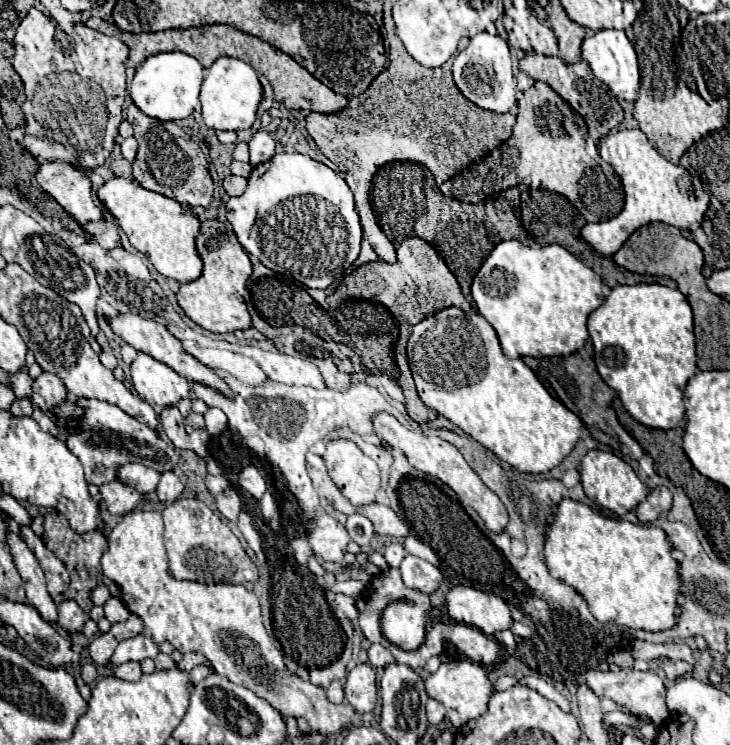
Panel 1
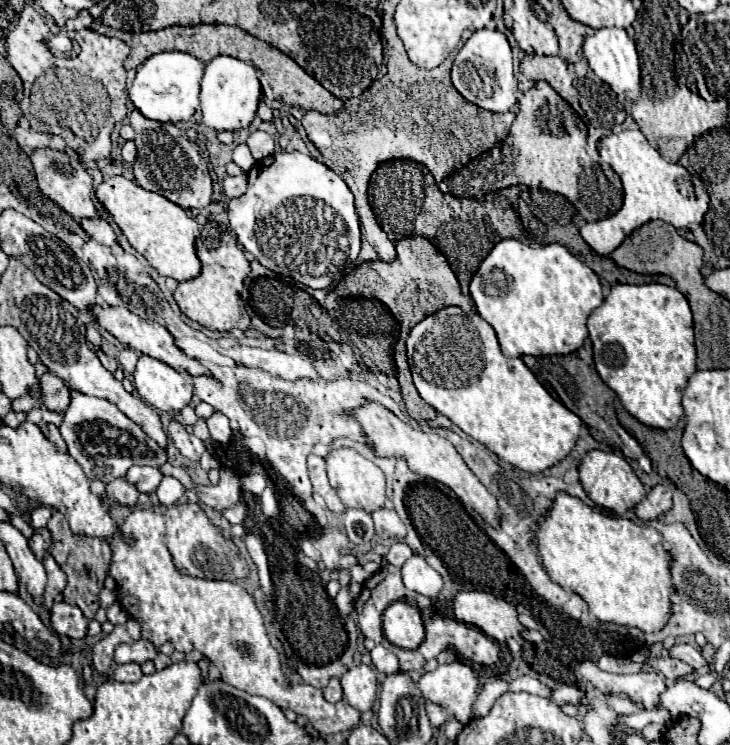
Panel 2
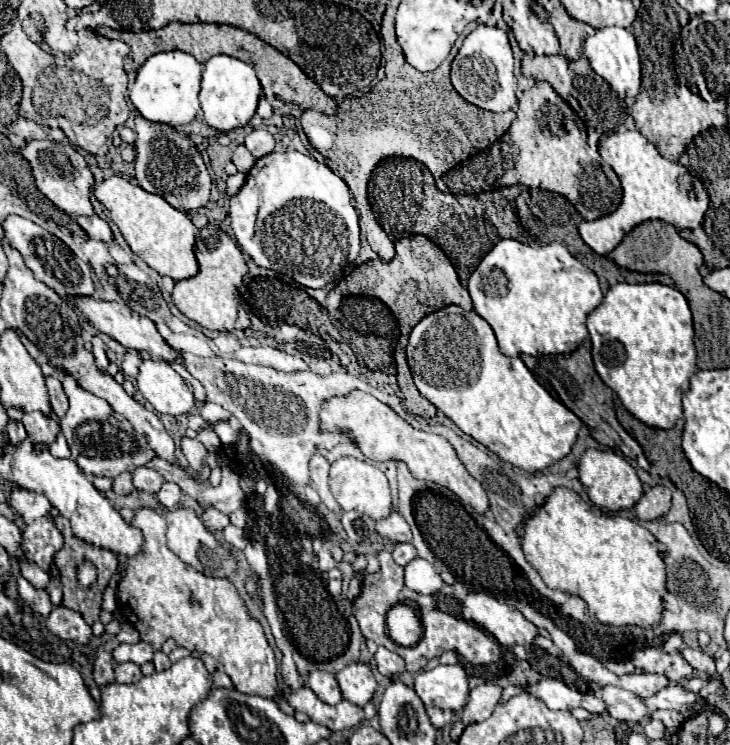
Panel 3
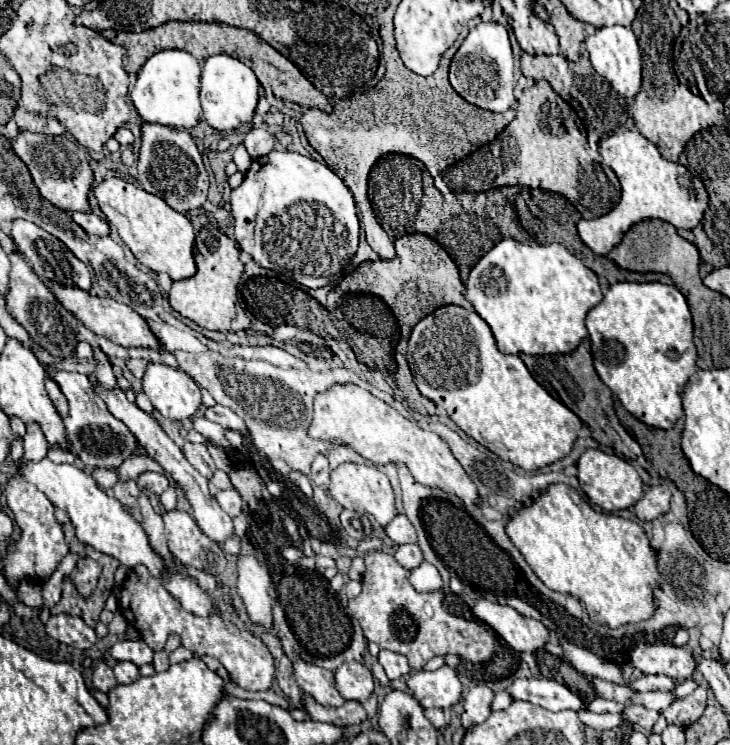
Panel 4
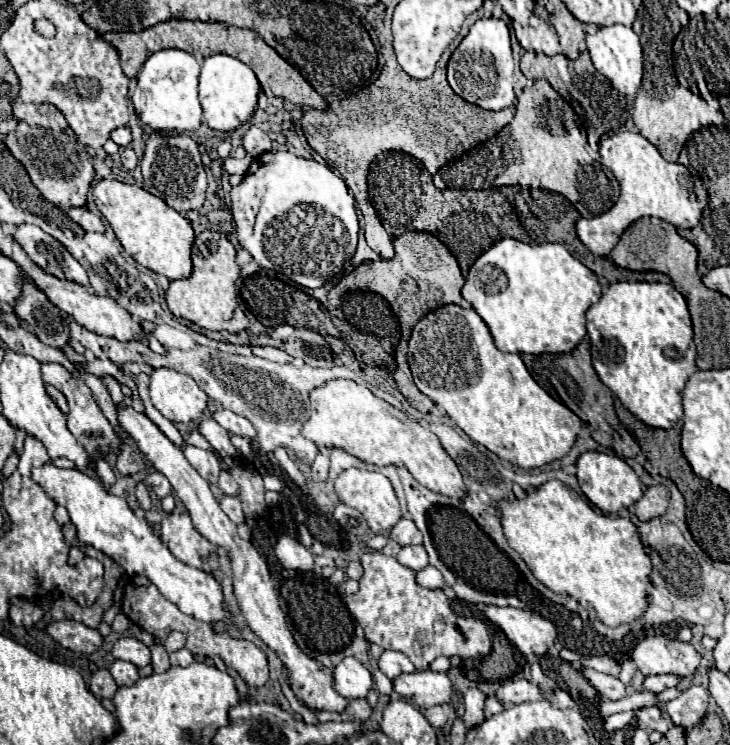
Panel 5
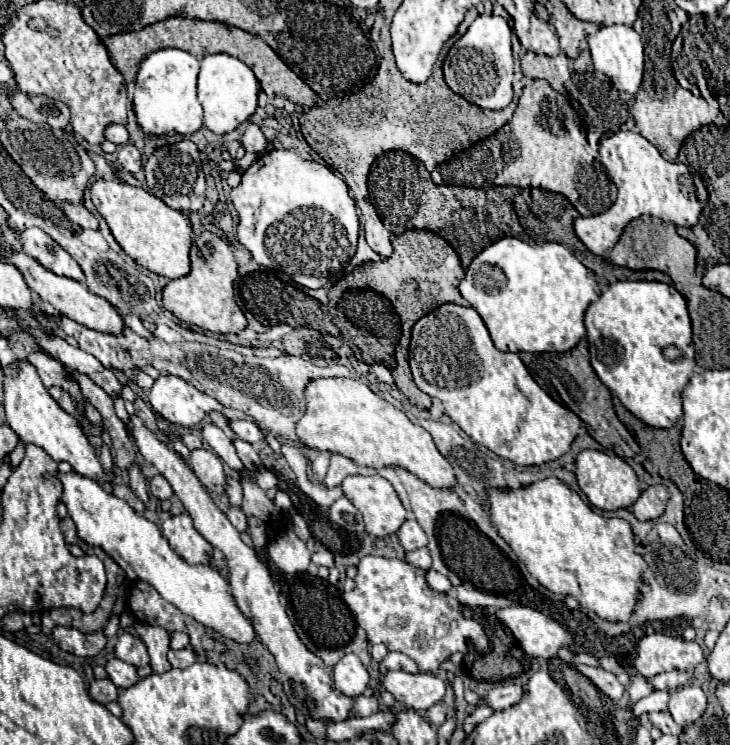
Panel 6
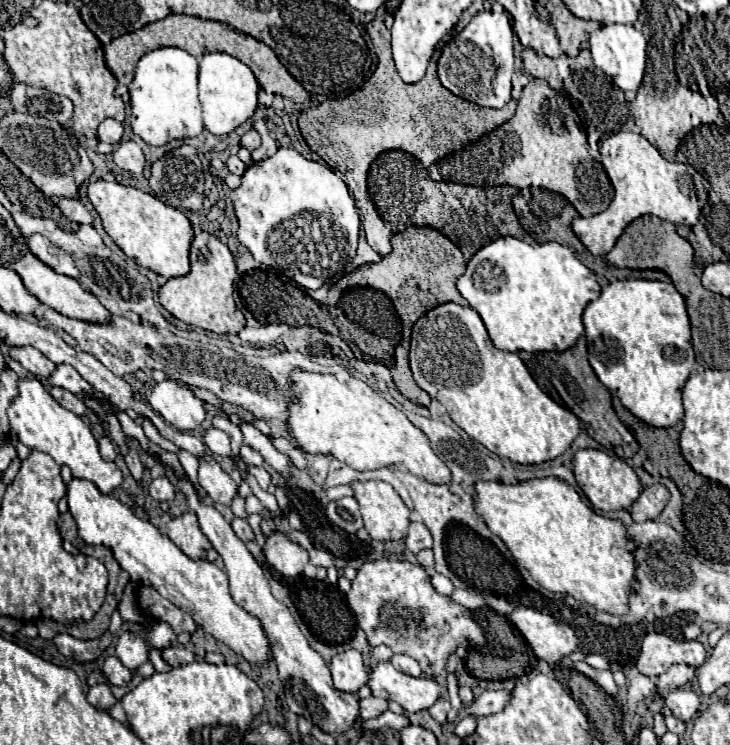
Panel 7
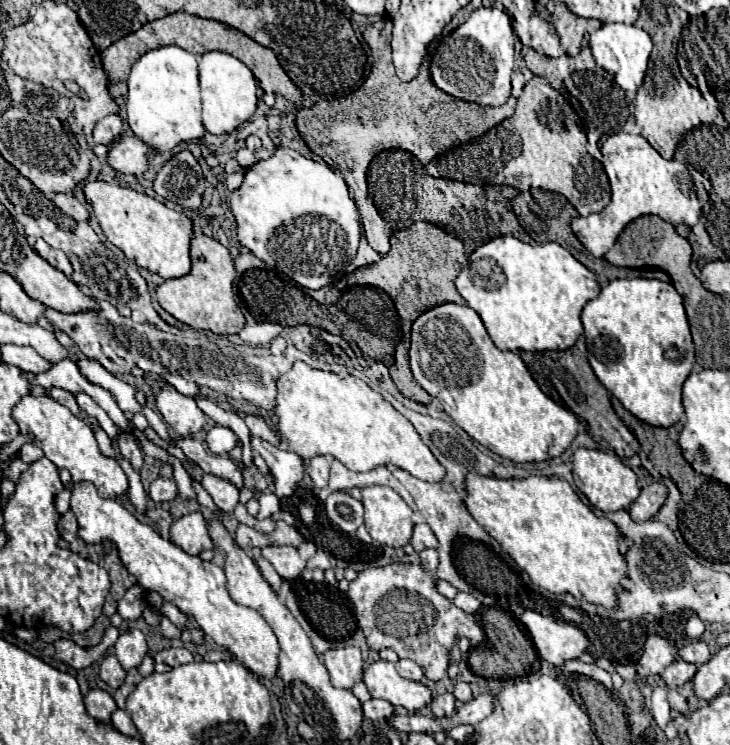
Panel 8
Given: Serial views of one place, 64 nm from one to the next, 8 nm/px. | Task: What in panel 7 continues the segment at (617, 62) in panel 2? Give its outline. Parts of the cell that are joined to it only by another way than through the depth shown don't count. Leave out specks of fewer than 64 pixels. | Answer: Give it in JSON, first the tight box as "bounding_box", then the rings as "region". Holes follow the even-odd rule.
{"bounding_box":[590,24,646,92],"region":[[[610,24],[610,26],[598,28],[596,32],[590,34],[590,52],[596,68],[608,74],[614,80],[614,84],[618,84],[620,90],[636,92],[640,88],[644,68],[646,68],[646,38],[634,26]]]}

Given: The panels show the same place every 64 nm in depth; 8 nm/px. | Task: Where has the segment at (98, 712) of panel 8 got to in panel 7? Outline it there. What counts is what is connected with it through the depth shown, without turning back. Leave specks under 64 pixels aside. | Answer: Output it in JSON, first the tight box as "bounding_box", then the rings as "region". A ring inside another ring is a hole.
{"bounding_box":[88,684,116,710],"region":[[[96,684],[88,690],[88,702],[100,710],[108,710],[110,706],[116,704],[116,698],[114,698],[108,684]]]}

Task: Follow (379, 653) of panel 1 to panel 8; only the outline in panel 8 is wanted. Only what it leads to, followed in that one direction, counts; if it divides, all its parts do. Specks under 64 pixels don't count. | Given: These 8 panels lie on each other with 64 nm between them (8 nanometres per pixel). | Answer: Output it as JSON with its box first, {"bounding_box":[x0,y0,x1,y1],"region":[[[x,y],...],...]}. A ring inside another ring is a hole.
{"bounding_box":[396,658,424,682],"region":[[[400,658],[400,660],[396,662],[396,670],[398,670],[398,674],[404,676],[404,678],[410,678],[410,680],[416,680],[416,682],[422,682],[422,680],[424,680],[422,668],[420,668],[414,660]]]}

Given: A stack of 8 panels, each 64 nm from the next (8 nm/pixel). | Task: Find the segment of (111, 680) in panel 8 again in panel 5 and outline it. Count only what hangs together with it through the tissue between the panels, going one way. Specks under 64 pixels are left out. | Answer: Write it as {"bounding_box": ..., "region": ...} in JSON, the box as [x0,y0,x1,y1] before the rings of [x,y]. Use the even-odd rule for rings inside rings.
{"bounding_box":[110,660,138,686],"region":[[[116,660],[110,666],[110,672],[112,672],[118,686],[132,686],[138,680],[138,668],[130,662],[124,662],[124,660]]]}

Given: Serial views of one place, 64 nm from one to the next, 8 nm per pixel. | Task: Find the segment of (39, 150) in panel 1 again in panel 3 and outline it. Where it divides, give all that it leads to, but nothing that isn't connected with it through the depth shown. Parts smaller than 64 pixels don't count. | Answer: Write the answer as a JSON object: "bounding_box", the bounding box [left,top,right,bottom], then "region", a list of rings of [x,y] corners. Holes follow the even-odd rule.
{"bounding_box":[14,114,64,142],"region":[[[22,114],[18,116],[18,120],[14,122],[14,134],[22,140],[22,142],[30,142],[30,140],[52,140],[52,142],[62,142],[64,140],[64,132],[60,128],[44,128],[36,122],[26,120]]]}

